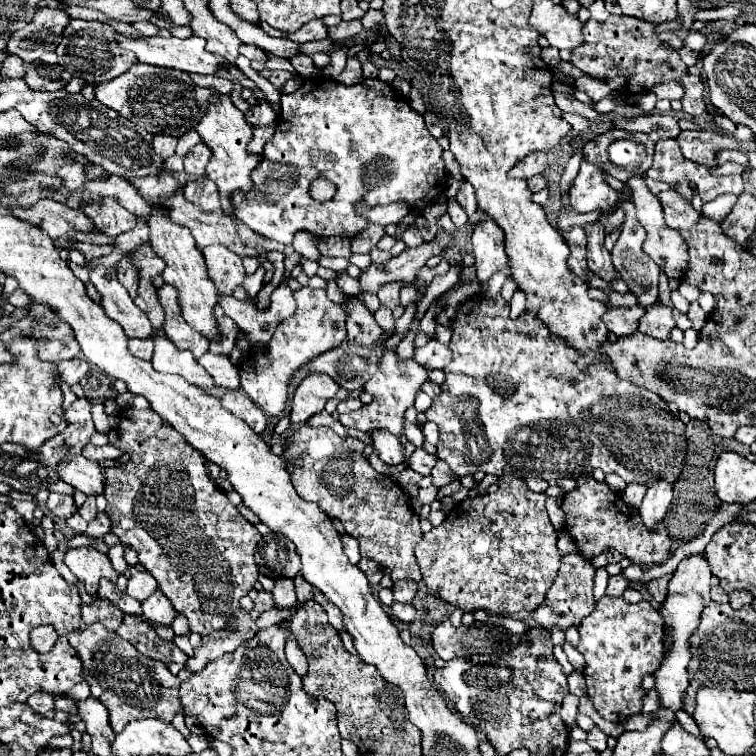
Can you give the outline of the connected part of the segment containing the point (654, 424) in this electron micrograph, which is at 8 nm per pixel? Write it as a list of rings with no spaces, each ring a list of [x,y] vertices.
[[[502,295],[474,297],[456,309],[448,345],[452,363],[444,367],[446,381],[442,383],[440,397],[436,397],[426,411],[426,419],[434,421],[440,431],[436,459],[446,461],[458,477],[474,475],[476,469],[482,469],[484,473],[494,473],[498,477],[510,473],[520,475],[520,479],[532,475],[544,481],[558,481],[562,477],[576,479],[582,471],[592,473],[592,469],[600,467],[604,473],[620,475],[626,483],[636,481],[650,485],[664,479],[676,485],[682,475],[682,493],[690,495],[690,521],[686,521],[686,525],[688,529],[694,527],[694,537],[698,537],[722,505],[714,493],[714,463],[720,451],[734,439],[712,439],[710,429],[702,423],[700,453],[692,453],[694,449],[690,449],[688,441],[684,451],[680,451],[680,419],[676,419],[672,411],[656,407],[656,393],[632,387],[632,383],[620,379],[604,365],[592,365],[588,375],[580,373],[572,361],[578,357],[576,351],[572,351],[560,337],[552,337],[548,327],[544,327],[536,315],[524,311],[518,319],[510,319],[508,313],[508,301],[502,299]]]

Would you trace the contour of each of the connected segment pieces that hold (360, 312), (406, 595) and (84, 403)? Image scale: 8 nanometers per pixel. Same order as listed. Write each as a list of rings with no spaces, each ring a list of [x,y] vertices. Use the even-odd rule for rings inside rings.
[[[348,299],[342,307],[348,313],[346,327],[348,327],[348,341],[354,345],[370,347],[378,341],[382,341],[384,333],[374,321],[374,315],[356,299]]]
[[[412,579],[396,581],[396,583],[394,583],[394,587],[392,587],[394,601],[400,601],[400,603],[412,603],[412,599],[414,599],[416,591],[418,591],[418,583],[414,583]]]
[[[76,399],[70,407],[64,409],[64,419],[68,423],[84,423],[84,421],[92,419],[90,409],[92,409],[92,403],[88,399]]]

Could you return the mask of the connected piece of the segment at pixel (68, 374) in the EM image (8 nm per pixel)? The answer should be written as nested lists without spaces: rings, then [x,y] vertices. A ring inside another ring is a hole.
[[[68,359],[68,361],[60,361],[58,363],[58,373],[60,377],[68,383],[68,385],[76,385],[80,383],[80,379],[88,373],[88,363],[84,359]]]

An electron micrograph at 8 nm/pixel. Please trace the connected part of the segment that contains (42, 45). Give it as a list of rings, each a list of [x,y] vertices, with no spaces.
[[[64,3],[58,7],[40,7],[34,19],[20,31],[12,33],[6,51],[20,57],[24,63],[34,63],[42,53],[54,51],[62,41],[62,31],[66,29],[70,17],[64,11]]]

